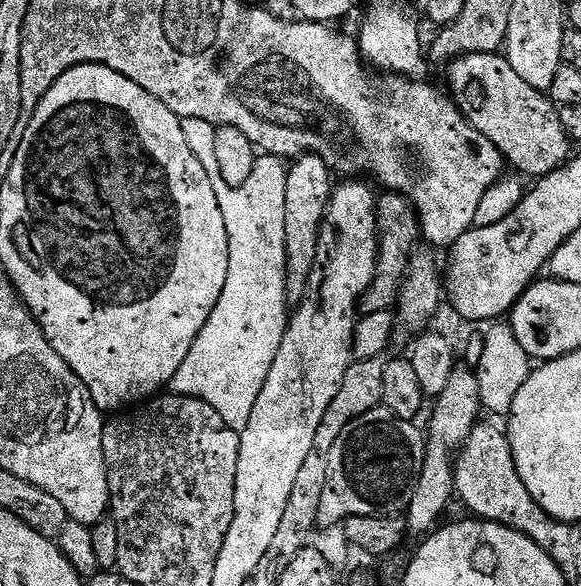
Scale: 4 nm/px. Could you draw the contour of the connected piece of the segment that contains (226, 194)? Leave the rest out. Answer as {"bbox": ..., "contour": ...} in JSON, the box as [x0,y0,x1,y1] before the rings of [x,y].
{"bbox":[171,154,287,432],"contour":[[[262,154],[255,161],[253,172],[241,187],[229,187],[223,182],[216,184],[217,200],[223,213],[223,221],[227,229],[229,242],[229,264],[227,265],[227,281],[223,285],[223,293],[211,313],[207,317],[207,325],[193,342],[183,365],[175,373],[171,384],[174,395],[186,395],[192,399],[202,399],[232,431],[241,432],[251,417],[251,409],[255,409],[255,401],[259,401],[259,393],[267,381],[267,373],[271,373],[271,365],[275,361],[275,353],[279,353],[279,345],[285,336],[287,311],[285,315],[285,205],[287,201],[286,164],[278,156]]]}

